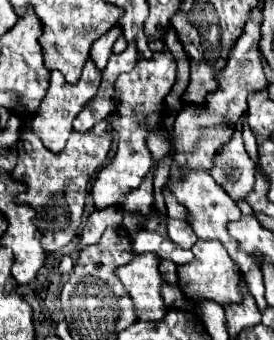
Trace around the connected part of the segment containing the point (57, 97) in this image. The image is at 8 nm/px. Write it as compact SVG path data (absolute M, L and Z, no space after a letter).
M87 62L83 66L83 74L79 78L77 84L67 84L65 78L61 78L61 72L51 72L51 80L49 80L49 90L45 94L45 98L41 100L41 106L39 106L39 112L33 116L31 120L31 130L33 134L39 136L39 140L43 142L43 146L47 150L51 150L53 154L59 154L65 144L67 144L67 138L73 130L73 118L81 112L81 106L85 106L99 90L99 82L101 82L101 72L97 72L97 66L93 66L93 62Z

